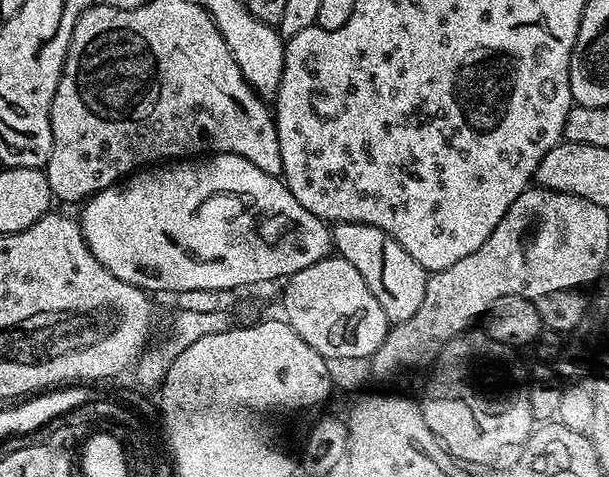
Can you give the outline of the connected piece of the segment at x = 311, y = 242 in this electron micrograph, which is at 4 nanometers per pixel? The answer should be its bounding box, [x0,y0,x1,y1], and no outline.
[79,153,334,295]

